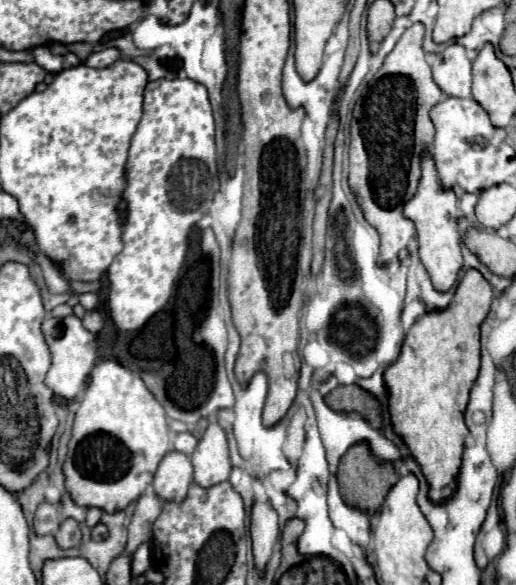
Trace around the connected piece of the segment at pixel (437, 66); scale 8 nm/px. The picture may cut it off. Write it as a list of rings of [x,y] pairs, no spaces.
[[[450,43],[442,53],[428,55],[432,63],[432,73],[436,85],[448,97],[470,97],[472,87],[472,63],[466,55],[466,49],[458,43]]]

